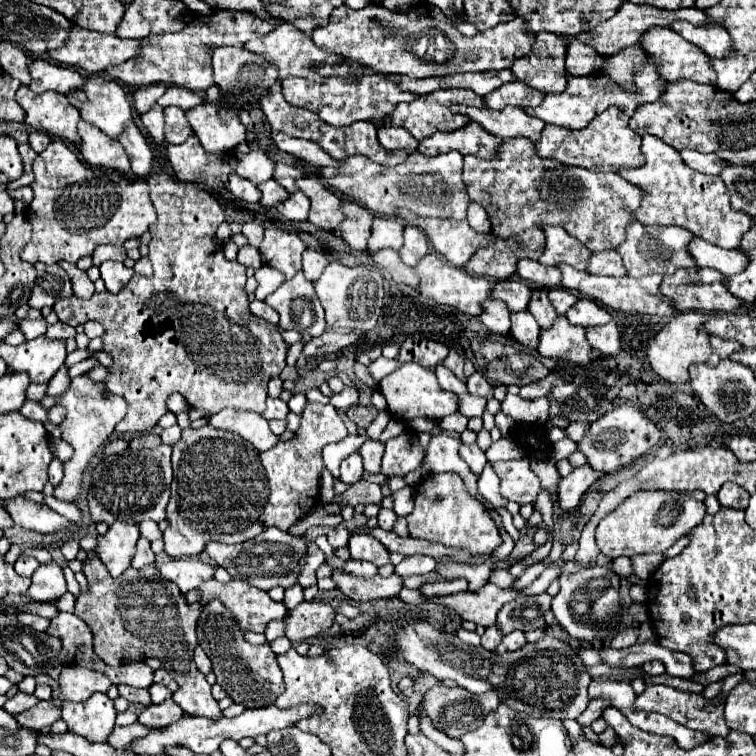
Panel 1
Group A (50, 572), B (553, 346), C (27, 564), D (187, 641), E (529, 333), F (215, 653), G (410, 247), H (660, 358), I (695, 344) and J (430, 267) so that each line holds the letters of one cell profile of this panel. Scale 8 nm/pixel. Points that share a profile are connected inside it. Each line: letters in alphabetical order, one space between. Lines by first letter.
A
B
C
D
E
F
G
H I
J

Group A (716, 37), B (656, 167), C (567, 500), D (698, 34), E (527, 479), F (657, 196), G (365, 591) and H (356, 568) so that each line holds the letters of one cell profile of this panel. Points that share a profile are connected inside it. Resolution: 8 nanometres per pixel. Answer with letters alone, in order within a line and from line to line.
A D
B F
C
E
G
H

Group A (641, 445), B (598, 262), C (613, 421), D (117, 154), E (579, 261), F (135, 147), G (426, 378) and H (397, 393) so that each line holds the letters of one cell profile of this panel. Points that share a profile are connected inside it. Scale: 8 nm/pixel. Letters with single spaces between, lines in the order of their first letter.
A C
B
D
E
F
G H

